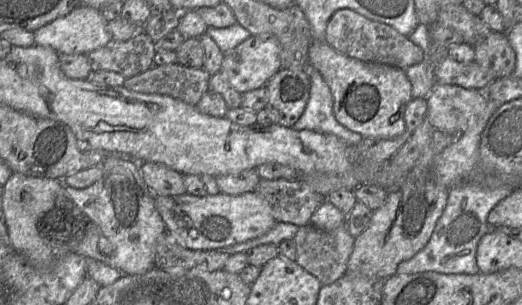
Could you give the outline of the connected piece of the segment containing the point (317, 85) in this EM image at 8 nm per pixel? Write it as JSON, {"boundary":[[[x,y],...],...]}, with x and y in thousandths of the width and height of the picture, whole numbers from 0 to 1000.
{"boundary":[[[590,223],[594,252],[594,318],[584,361],[559,413],[565,426],[602,426],[638,439],[669,475],[688,469],[697,449],[651,407],[638,364],[638,315],[630,279],[609,230]]]}

